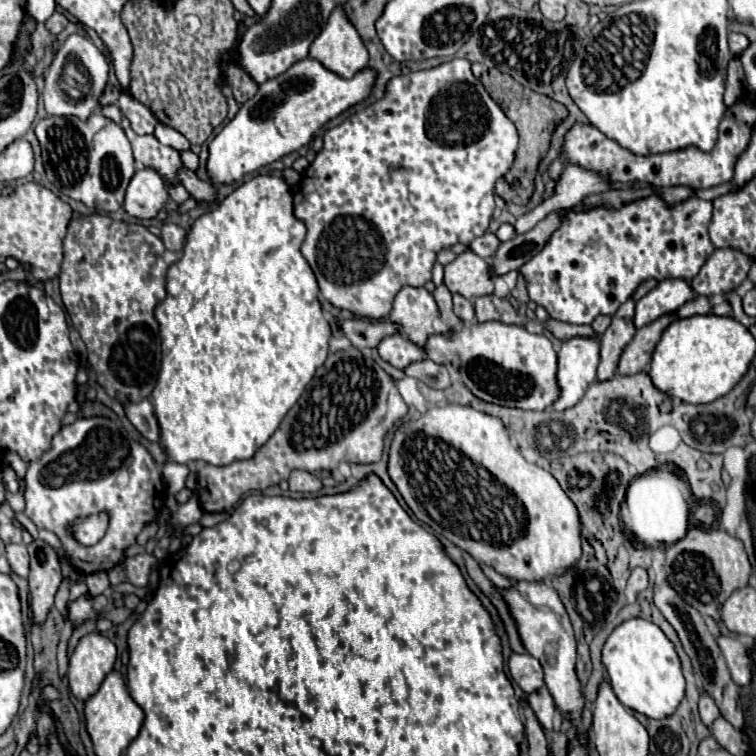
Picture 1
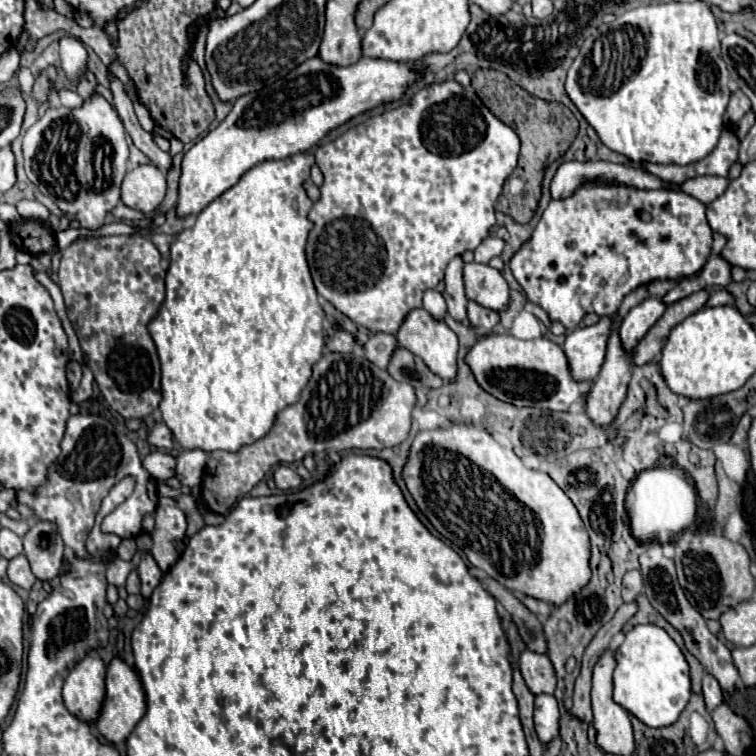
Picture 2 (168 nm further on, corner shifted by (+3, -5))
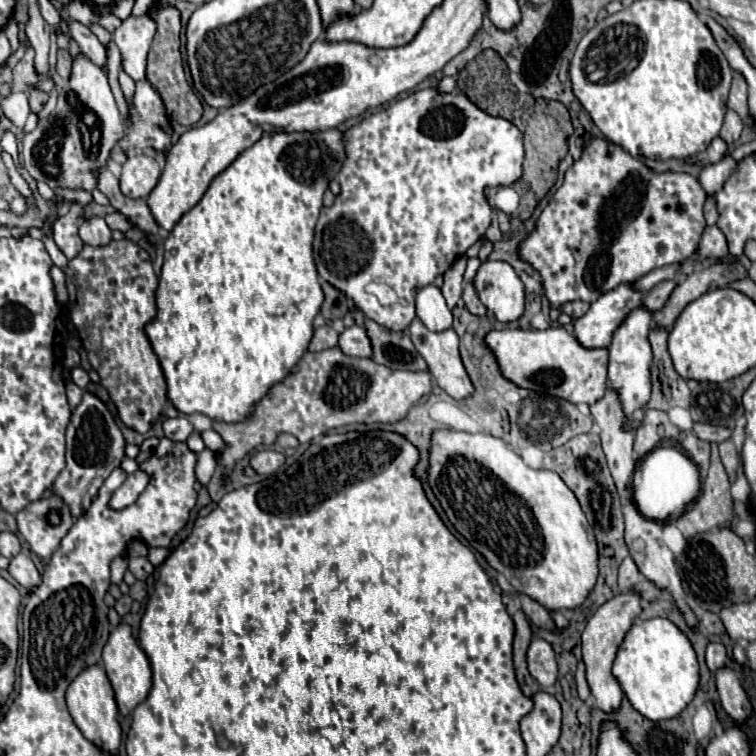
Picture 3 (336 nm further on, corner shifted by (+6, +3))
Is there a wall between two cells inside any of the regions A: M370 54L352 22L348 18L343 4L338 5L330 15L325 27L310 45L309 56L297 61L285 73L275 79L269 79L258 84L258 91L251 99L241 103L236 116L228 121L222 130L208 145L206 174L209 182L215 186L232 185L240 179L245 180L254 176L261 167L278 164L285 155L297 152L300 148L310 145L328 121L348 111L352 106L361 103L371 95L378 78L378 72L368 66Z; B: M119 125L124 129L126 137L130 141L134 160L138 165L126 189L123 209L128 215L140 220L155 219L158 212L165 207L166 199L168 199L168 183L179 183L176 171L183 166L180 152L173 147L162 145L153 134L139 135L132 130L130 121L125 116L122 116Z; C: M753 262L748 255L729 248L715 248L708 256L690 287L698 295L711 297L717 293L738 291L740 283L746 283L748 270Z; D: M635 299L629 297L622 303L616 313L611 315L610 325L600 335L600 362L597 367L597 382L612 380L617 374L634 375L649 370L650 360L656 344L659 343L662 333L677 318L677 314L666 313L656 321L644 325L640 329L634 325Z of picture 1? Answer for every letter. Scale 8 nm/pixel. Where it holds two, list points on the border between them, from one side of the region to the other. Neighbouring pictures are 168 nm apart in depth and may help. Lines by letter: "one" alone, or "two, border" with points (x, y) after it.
A: two, border (308, 56), (316, 58), (327, 68), (344, 77), (351, 77), (360, 68), (367, 66)
B: two, border (138, 166), (151, 166), (168, 182)
C: one
D: two, border (637, 329), (621, 352), (616, 364), (616, 369), (619, 373)

